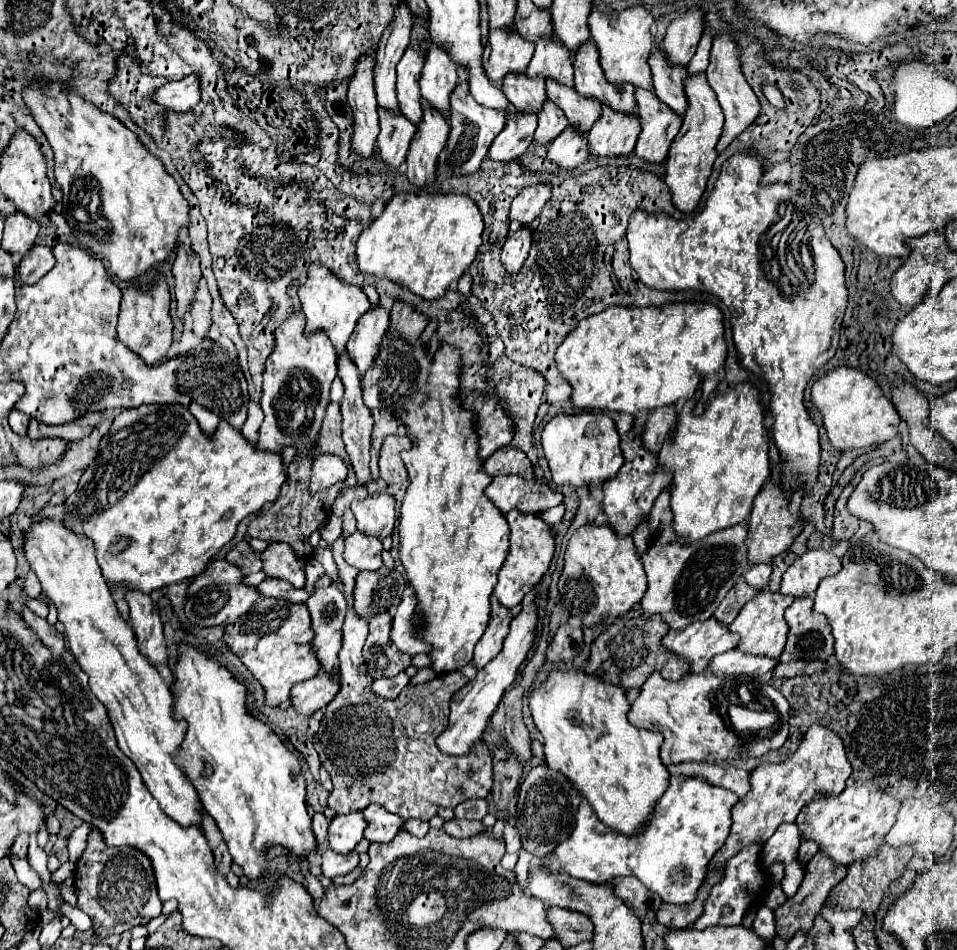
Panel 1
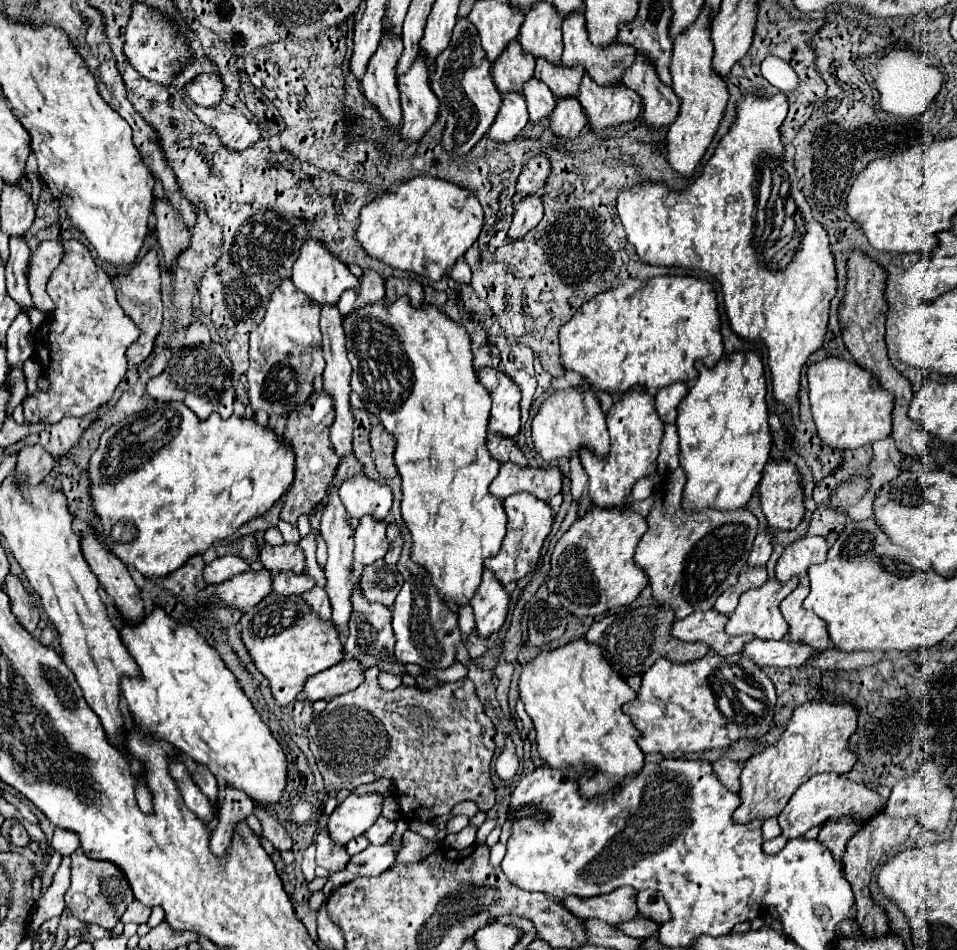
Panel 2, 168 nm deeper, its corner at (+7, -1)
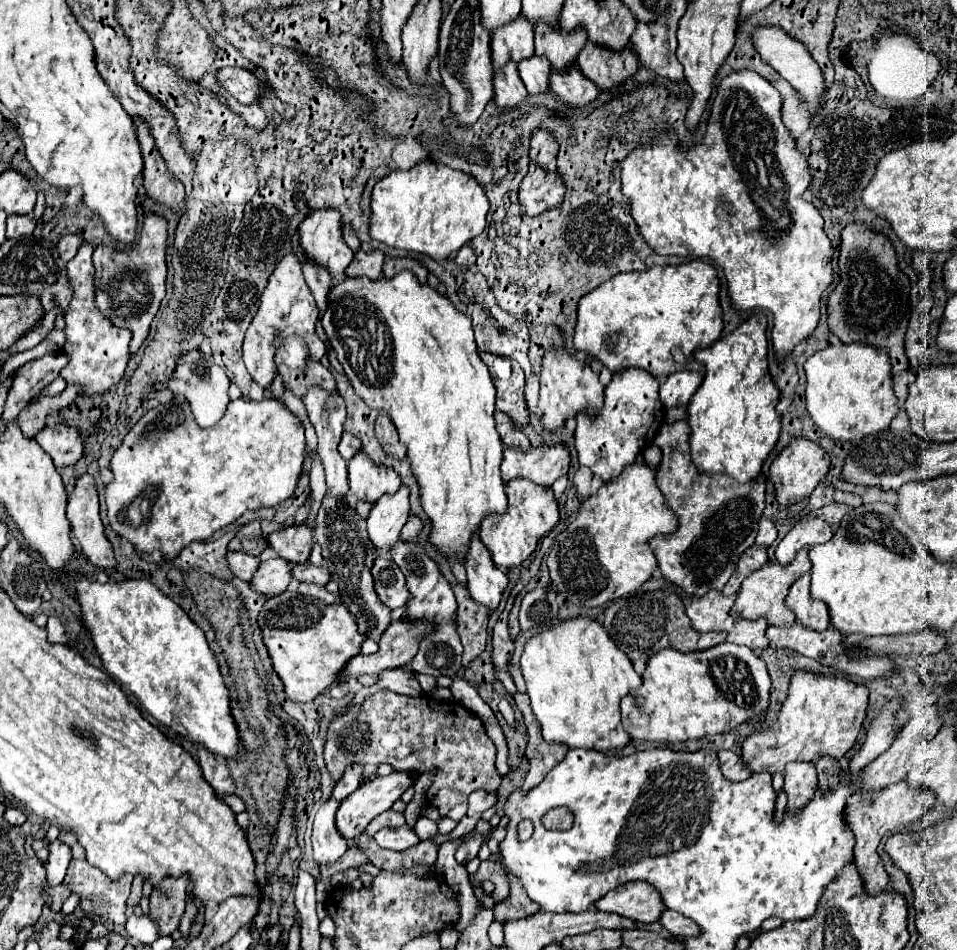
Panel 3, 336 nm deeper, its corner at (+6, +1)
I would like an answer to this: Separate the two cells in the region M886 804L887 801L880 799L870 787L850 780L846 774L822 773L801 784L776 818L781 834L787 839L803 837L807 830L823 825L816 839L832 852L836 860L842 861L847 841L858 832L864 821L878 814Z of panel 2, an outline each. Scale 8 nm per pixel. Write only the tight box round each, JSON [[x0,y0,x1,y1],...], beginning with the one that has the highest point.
[[776,773,887,839],[816,815,864,861]]

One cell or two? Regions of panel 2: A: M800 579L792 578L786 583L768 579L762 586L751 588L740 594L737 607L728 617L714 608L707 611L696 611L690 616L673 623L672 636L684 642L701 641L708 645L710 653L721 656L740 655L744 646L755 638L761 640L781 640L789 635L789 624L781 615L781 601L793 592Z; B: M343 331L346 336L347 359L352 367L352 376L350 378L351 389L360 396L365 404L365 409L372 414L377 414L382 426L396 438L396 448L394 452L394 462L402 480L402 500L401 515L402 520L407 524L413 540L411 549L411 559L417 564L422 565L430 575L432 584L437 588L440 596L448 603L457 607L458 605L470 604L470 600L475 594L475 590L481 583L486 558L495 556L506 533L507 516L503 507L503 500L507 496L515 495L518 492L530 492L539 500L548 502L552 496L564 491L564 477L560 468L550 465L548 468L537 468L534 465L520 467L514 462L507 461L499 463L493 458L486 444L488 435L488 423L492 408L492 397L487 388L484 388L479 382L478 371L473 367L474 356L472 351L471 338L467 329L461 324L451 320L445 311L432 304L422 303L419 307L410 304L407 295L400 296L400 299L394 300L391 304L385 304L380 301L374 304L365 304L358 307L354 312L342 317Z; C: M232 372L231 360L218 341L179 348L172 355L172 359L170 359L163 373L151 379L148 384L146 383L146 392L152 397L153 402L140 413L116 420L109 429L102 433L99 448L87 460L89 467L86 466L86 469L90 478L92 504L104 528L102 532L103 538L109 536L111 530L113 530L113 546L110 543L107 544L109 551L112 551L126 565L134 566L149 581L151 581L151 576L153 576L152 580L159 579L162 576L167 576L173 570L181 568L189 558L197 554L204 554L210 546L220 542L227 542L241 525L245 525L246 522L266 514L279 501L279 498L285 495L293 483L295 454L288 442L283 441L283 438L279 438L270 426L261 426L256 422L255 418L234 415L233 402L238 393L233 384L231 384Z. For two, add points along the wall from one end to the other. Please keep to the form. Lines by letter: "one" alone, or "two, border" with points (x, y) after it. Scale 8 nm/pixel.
A: two, border (728, 617), (724, 629), (729, 634), (753, 634), (756, 637)
B: two, border (501, 463), (498, 472), (490, 482), (489, 490), (502, 501)
C: two, border (153, 402), (182, 401), (201, 419), (205, 419), (213, 412), (223, 418), (233, 415)

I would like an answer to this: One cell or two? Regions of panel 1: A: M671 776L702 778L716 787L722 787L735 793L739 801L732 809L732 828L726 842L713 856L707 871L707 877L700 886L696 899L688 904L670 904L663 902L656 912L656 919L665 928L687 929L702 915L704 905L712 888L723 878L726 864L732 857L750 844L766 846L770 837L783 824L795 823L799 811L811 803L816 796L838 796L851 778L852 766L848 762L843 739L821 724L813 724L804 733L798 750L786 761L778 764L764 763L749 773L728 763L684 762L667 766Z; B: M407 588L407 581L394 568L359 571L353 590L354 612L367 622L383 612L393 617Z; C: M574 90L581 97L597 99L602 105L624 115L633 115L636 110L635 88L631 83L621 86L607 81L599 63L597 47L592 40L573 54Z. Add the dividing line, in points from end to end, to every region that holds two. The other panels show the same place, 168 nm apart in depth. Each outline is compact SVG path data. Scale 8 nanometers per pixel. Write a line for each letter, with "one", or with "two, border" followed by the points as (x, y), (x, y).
A: two, border (751, 773), (749, 777), (750, 788), (739, 799)
B: one
C: one

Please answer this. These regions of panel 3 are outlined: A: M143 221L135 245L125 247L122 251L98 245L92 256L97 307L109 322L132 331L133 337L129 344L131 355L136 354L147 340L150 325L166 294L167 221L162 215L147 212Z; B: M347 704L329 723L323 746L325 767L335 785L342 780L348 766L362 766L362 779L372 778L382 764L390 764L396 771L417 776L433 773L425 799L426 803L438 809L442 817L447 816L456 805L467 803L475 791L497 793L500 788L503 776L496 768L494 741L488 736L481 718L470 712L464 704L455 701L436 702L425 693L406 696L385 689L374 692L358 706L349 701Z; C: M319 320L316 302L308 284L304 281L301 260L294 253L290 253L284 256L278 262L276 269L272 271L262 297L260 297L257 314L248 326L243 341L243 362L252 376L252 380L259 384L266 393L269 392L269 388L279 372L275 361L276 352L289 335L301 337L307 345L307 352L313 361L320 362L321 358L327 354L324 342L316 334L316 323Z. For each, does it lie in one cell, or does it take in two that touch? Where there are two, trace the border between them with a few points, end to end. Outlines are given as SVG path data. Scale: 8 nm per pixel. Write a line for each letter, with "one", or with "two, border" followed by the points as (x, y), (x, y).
A: one
B: one
C: one

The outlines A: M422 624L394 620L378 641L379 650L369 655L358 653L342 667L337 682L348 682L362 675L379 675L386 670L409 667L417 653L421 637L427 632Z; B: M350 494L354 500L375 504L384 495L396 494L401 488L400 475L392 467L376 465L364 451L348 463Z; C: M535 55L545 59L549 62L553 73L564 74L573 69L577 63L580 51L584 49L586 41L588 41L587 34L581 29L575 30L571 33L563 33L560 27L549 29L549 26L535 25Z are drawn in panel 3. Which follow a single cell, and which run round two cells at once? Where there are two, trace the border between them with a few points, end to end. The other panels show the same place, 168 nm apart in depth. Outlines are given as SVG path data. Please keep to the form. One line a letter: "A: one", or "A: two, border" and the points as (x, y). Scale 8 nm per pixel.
A: one
B: one
C: one

